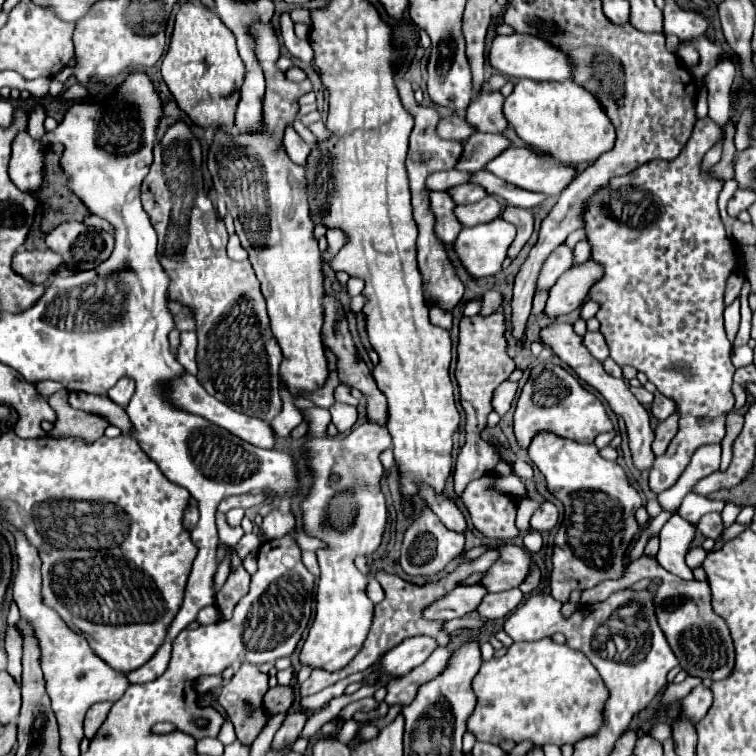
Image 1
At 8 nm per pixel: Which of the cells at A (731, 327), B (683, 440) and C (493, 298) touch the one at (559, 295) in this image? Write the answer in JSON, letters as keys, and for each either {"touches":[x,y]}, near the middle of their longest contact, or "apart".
{"A":"apart","B":{"touches":[597,279]},"C":"apart"}

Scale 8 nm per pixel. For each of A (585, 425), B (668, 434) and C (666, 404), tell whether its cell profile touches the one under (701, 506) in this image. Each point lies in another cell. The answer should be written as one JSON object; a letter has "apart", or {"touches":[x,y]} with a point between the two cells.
{"A":"apart","B":"apart","C":"apart"}

